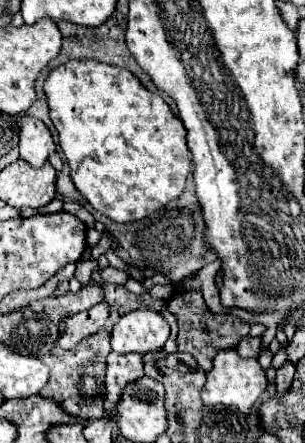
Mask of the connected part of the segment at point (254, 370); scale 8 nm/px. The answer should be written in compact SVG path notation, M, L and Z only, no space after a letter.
M235 349L219 351L217 357L213 359L213 369L207 373L207 383L201 391L201 399L205 405L225 405L225 407L235 407L241 413L251 413L259 397L263 395L267 387L265 371L257 363L257 359L243 359L237 355Z

